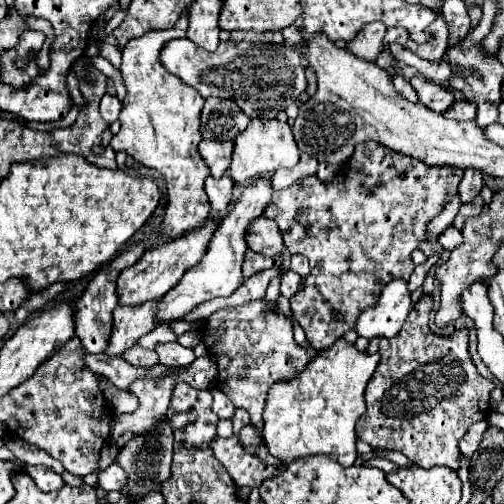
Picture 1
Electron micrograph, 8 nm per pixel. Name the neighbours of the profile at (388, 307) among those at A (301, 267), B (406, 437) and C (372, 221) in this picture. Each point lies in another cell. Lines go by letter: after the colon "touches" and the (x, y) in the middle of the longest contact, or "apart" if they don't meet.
A: apart
B: touches (397, 332)
C: touches (378, 297)

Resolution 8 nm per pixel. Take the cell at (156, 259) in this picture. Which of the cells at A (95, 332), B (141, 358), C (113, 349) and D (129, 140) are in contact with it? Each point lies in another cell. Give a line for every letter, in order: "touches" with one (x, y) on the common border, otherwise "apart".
A: touches (122, 271)
B: apart
C: touches (139, 304)
D: touches (188, 231)

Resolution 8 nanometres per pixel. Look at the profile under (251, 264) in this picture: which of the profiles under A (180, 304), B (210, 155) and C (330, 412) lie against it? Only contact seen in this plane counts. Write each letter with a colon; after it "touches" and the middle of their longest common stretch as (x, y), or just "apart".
A: touches (243, 264)
B: apart
C: apart

